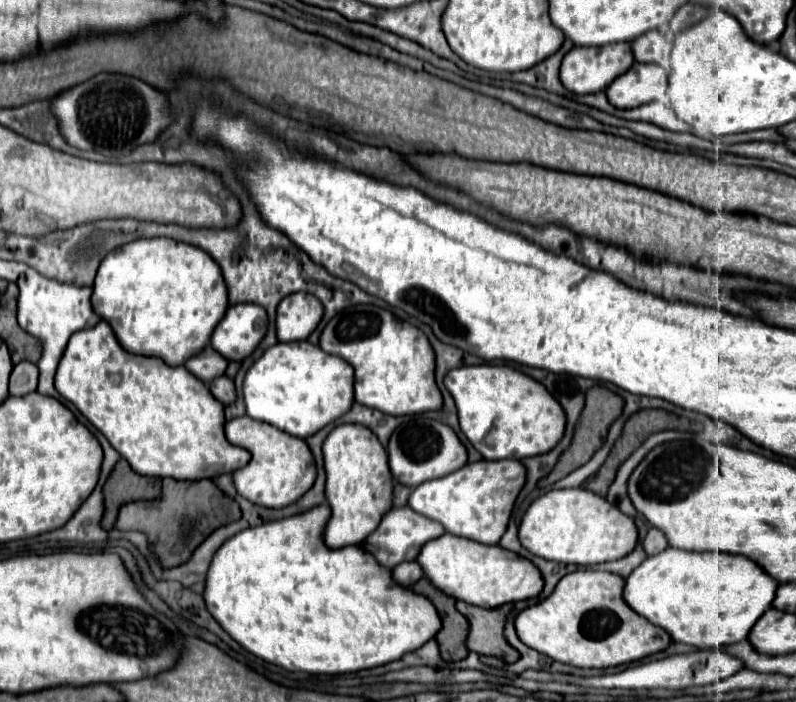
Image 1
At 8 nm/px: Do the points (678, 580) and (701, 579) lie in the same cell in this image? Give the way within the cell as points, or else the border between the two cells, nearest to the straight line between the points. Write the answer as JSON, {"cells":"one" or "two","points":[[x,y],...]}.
{"cells":"one","points":[[683,569]]}

